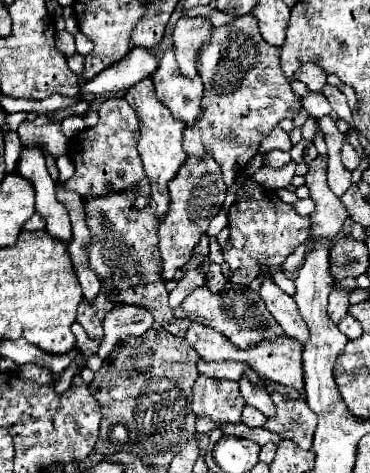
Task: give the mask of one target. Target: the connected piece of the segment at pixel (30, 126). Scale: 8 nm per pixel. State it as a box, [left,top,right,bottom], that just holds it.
[17,115,69,159]

